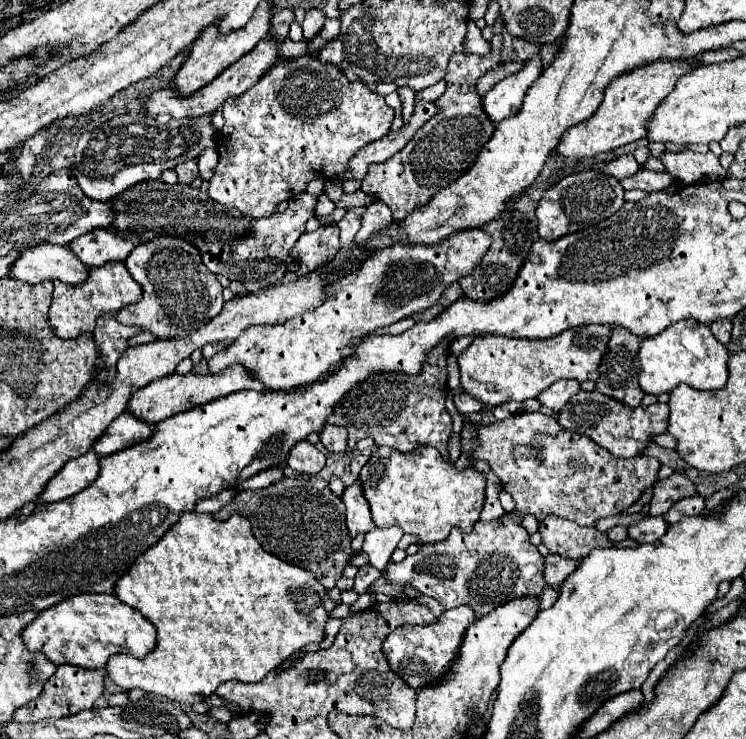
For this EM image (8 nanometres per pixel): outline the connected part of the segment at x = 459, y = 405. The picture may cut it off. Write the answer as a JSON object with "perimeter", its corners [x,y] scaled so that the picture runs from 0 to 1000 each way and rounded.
{"perimeter":[[[617,532],[609,537],[609,548],[611,553],[619,559],[619,562],[630,562],[630,559],[638,559],[638,556],[646,556],[646,545],[641,545],[638,540],[630,540],[630,535],[625,532]]]}

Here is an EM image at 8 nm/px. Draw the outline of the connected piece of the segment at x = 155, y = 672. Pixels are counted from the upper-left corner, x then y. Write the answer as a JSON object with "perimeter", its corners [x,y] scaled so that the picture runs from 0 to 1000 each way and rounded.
{"perimeter":[[[244,694],[239,708],[231,710],[223,724],[206,735],[204,740],[198,740],[177,765],[174,770],[155,786],[155,794],[153,794],[153,802],[174,821],[180,821],[182,827],[188,827],[198,840],[204,840],[204,846],[209,848],[212,859],[209,859],[209,876],[206,881],[201,881],[196,889],[185,892],[185,889],[166,889],[166,884],[155,884],[145,892],[142,897],[142,908],[145,908],[145,916],[161,927],[166,935],[174,935],[174,932],[193,932],[196,938],[206,938],[206,940],[217,940],[217,943],[225,943],[228,949],[236,949],[239,954],[257,954],[263,949],[271,949],[276,940],[284,940],[290,935],[290,930],[300,922],[308,922],[308,919],[319,919],[319,922],[327,922],[327,924],[343,924],[343,922],[351,922],[367,903],[373,903],[378,894],[383,894],[389,886],[394,886],[397,881],[402,881],[408,873],[424,867],[429,870],[434,865],[434,846],[440,840],[440,829],[434,824],[434,813],[437,811],[445,811],[445,813],[453,813],[450,805],[445,805],[445,800],[437,800],[426,783],[421,783],[421,778],[416,778],[416,773],[410,770],[402,770],[402,767],[394,767],[367,751],[362,751],[359,746],[354,746],[349,740],[349,735],[340,729],[338,724],[338,716],[335,716],[335,705],[319,694],[314,694],[306,705],[292,705],[287,702],[282,694]]]}

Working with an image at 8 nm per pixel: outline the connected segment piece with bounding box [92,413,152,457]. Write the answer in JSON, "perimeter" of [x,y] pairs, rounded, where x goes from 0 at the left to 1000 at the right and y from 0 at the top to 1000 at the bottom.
{"perimeter":[[[164,559],[158,567],[153,567],[153,572],[147,572],[147,578],[142,581],[142,589],[137,589],[129,599],[126,599],[126,610],[139,618],[139,616],[150,616],[155,610],[164,610],[180,599],[196,597],[204,589],[204,581],[198,572],[190,572],[188,567]]]}

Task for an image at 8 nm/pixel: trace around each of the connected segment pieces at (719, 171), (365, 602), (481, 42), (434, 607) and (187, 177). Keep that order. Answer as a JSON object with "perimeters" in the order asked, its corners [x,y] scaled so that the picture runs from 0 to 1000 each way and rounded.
{"perimeters":[[[[890,204],[885,210],[885,218],[893,226],[893,234],[901,237],[903,245],[914,248],[914,250],[928,250],[936,248],[938,240],[944,237],[962,237],[962,240],[973,240],[973,231],[965,226],[962,212],[949,204],[949,207],[930,207],[930,204]]],[[[493,798],[489,802],[483,804],[480,806],[480,811],[477,812],[477,815],[475,815],[469,820],[472,831],[483,828],[483,827],[489,827],[491,824],[495,824],[496,820],[500,819],[501,808],[497,804],[499,802]]],[[[633,26],[627,28],[627,45],[622,53],[622,66],[625,66],[625,72],[638,72],[638,74],[657,72],[657,58],[646,50],[643,39],[638,37],[638,31]]],[[[560,805],[560,808],[550,811],[550,813],[560,813],[560,816],[571,819],[586,835],[597,827],[595,821],[584,811],[575,806]]],[[[252,215],[252,218],[241,221],[233,231],[239,234],[239,245],[241,245],[241,248],[257,248],[257,245],[265,240],[265,223],[263,223],[263,215],[257,215],[257,218]]]]}

